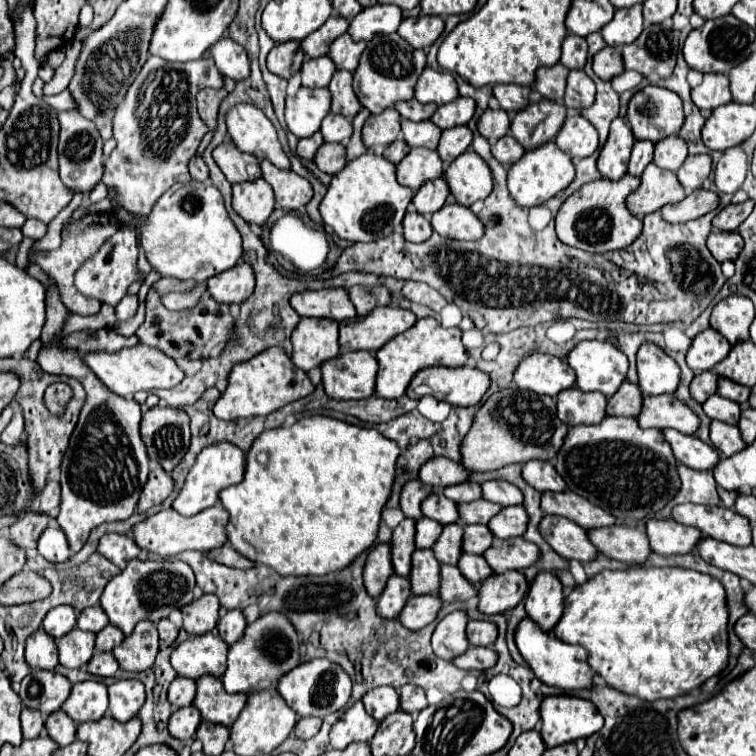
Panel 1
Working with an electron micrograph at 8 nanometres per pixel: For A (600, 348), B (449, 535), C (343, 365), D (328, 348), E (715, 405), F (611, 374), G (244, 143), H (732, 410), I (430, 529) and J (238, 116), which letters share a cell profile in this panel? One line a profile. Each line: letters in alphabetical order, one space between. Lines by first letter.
A F
B
C
D
E H
G J
I

